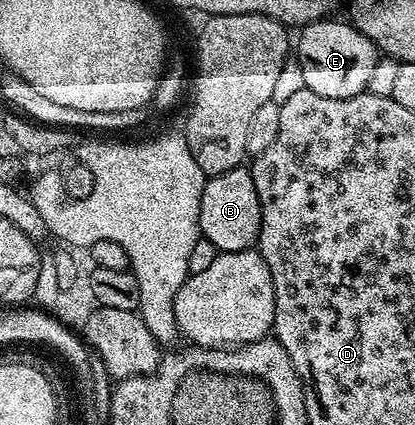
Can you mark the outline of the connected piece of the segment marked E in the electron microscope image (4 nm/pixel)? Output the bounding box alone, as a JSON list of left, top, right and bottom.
[295,20,379,98]

